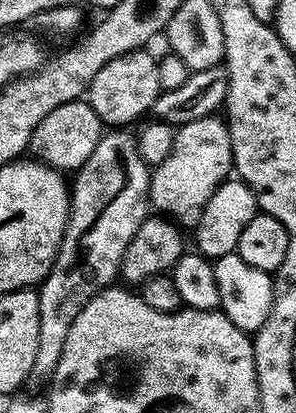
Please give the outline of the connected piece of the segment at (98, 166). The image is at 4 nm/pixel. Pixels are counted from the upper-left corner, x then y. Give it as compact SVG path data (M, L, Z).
M112 129L107 133L101 134L98 145L94 149L94 153L90 153L90 157L86 157L86 165L82 165L79 171L75 172L74 178L70 183L70 198L72 200L72 210L68 212L68 224L64 230L62 237L62 245L56 254L54 265L50 269L50 273L45 277L44 282L39 284L38 294L40 301L38 303L38 357L34 357L34 365L28 374L28 383L31 386L40 387L51 380L53 373L58 369L58 361L62 357L62 348L66 346L66 336L70 333L70 325L74 325L74 317L78 317L78 313L82 313L85 305L105 287L111 287L117 282L118 276L121 274L124 266L124 254L130 245L130 241L134 241L134 233L138 233L138 229L142 225L142 221L149 218L150 204L148 202L148 180L150 178L150 165L144 158L140 156L138 139L135 134L131 135L128 129Z

